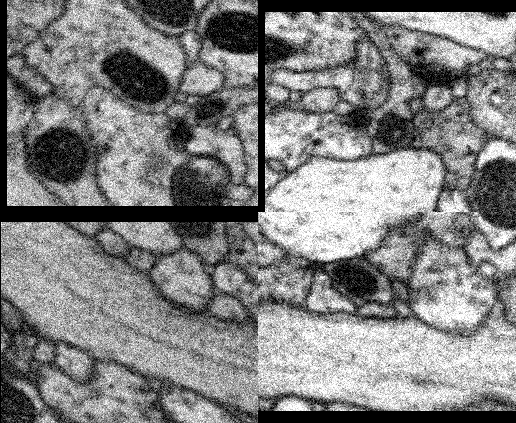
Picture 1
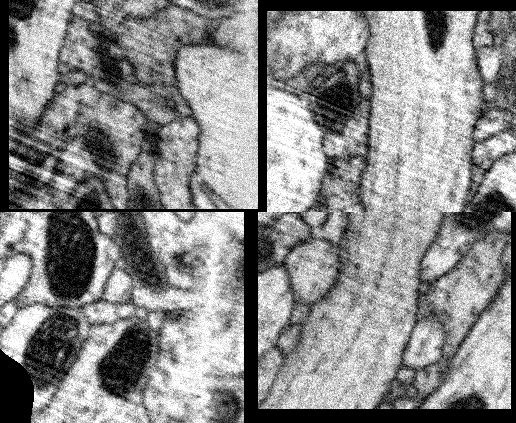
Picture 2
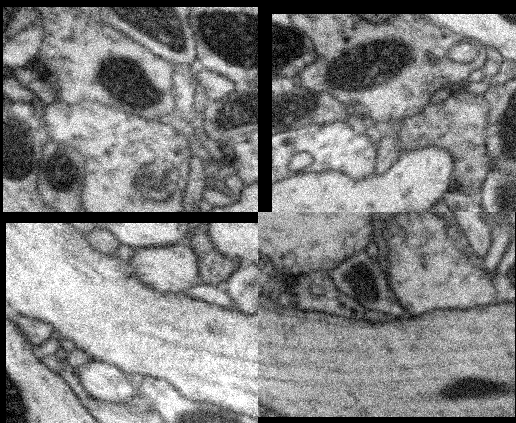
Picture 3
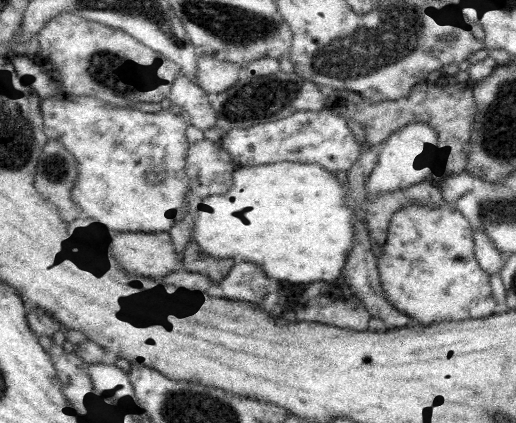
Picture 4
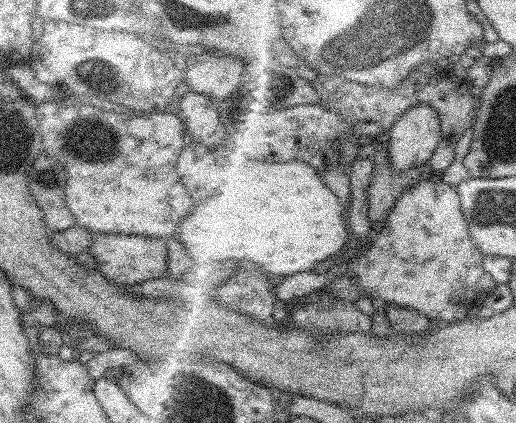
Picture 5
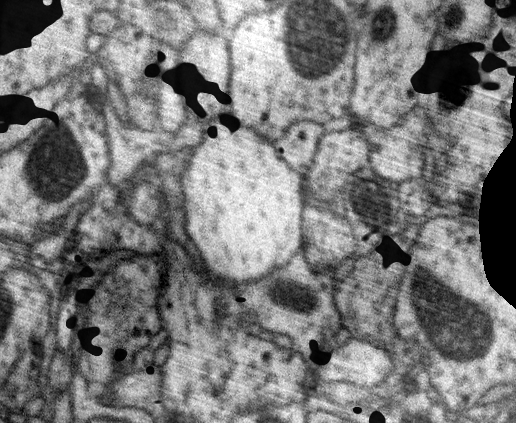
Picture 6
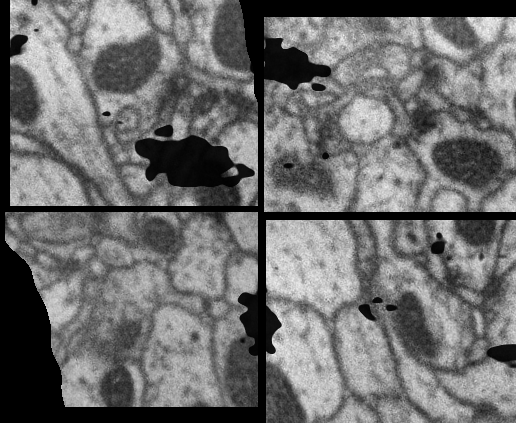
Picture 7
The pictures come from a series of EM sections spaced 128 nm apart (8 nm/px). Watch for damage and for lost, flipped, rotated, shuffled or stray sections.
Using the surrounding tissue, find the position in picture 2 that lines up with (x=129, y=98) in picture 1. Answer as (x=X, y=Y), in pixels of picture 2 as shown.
(x=151, y=367)

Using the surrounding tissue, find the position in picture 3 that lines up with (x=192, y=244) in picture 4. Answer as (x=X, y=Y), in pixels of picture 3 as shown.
(x=198, y=255)

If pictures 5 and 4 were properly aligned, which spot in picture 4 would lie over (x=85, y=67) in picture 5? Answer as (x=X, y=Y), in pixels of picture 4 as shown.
(x=87, y=60)

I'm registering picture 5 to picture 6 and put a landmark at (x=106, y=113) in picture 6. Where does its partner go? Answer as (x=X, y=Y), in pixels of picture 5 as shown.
(x=142, y=358)

